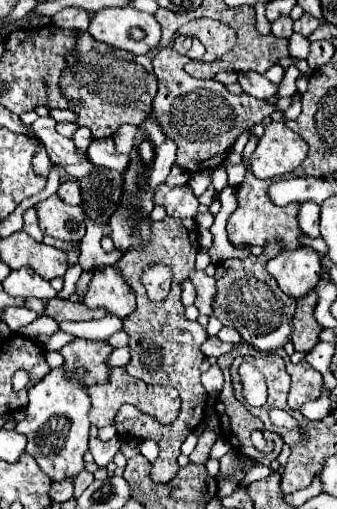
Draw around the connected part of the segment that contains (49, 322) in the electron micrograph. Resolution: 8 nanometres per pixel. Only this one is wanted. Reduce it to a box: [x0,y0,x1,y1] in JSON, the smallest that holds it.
[19,315,59,337]

